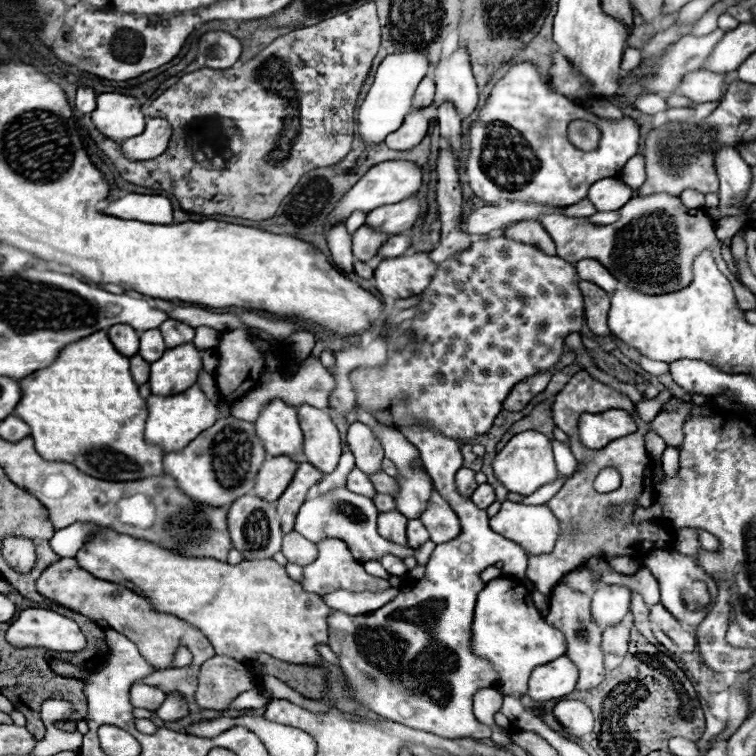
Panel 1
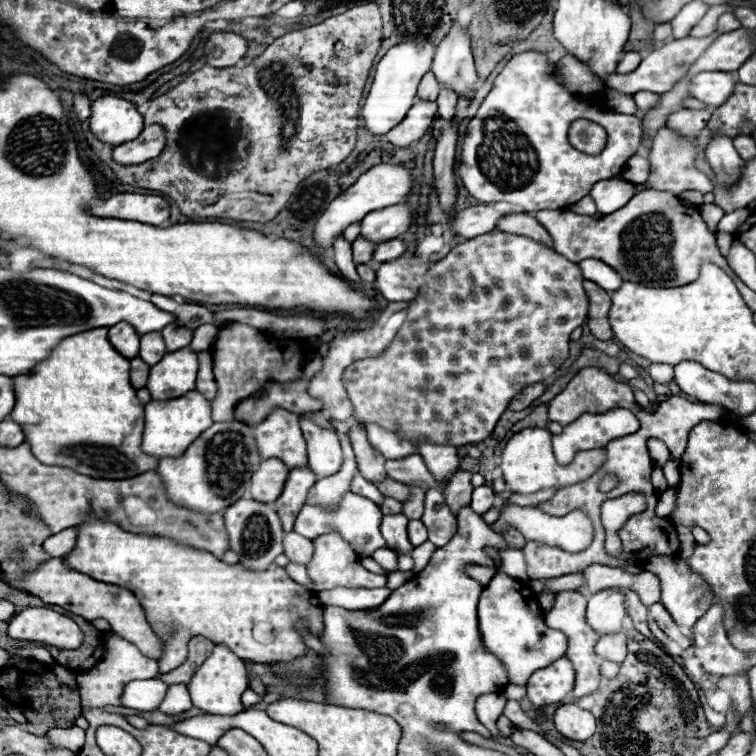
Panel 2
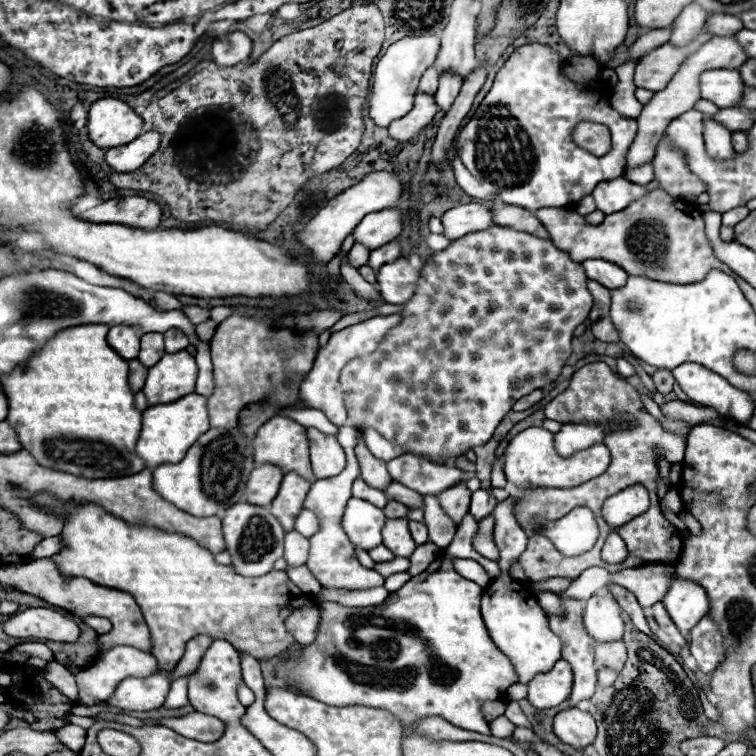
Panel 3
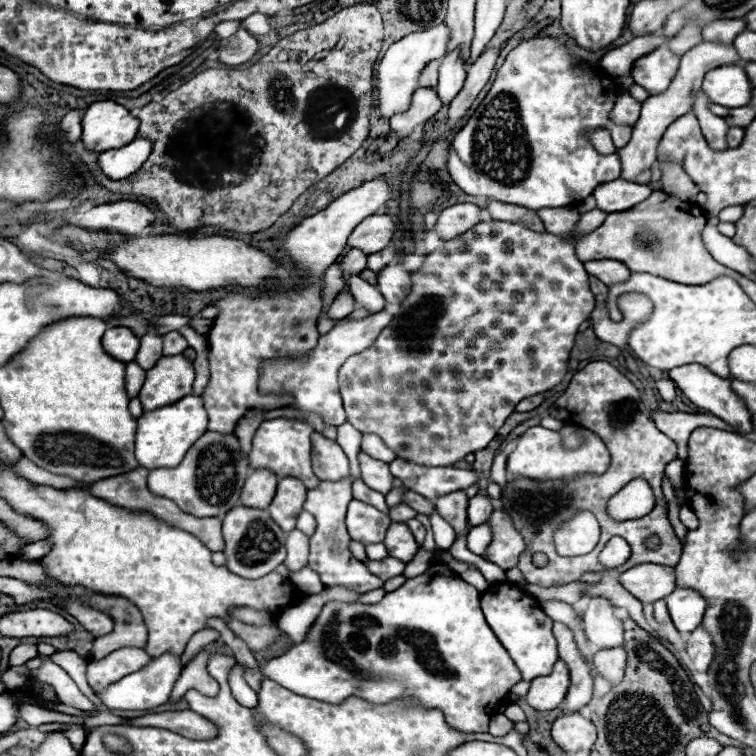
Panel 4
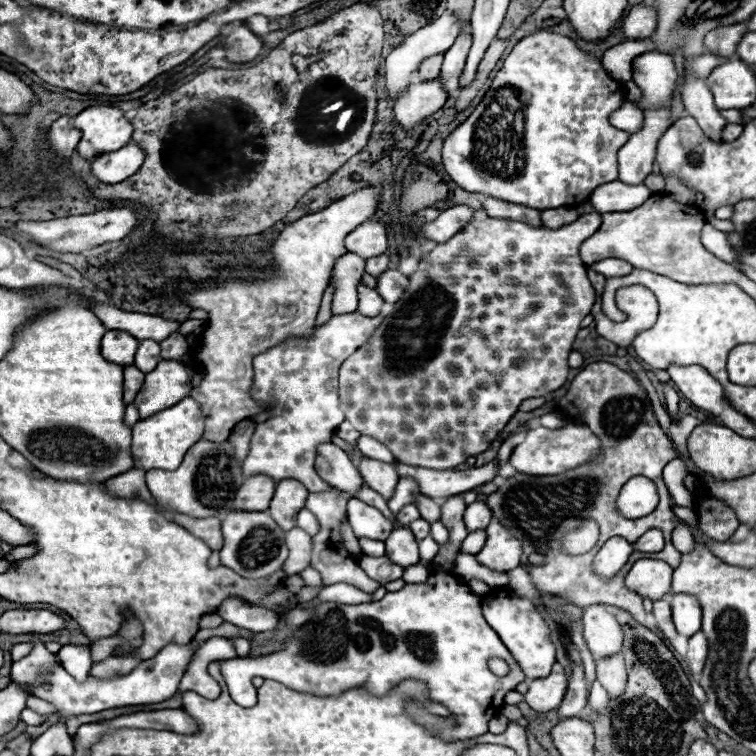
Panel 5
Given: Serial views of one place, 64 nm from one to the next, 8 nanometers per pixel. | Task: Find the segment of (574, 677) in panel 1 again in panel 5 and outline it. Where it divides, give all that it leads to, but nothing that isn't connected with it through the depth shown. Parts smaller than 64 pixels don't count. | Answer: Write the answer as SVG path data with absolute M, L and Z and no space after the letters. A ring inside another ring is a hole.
M556 662L550 676L530 682L530 690L524 694L524 700L536 712L550 712L550 710L556 710L560 706L560 702L566 694L566 688L568 688L566 672Z

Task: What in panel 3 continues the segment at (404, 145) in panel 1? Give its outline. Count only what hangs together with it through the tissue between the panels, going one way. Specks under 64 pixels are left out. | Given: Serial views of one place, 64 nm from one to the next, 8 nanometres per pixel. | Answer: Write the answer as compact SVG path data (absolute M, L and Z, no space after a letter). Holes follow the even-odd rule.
M416 94L414 98L414 108L400 120L392 122L392 126L388 126L388 134L400 142L406 144L410 142L414 136L418 136L434 118L434 114L438 112L436 100L434 96L428 94Z

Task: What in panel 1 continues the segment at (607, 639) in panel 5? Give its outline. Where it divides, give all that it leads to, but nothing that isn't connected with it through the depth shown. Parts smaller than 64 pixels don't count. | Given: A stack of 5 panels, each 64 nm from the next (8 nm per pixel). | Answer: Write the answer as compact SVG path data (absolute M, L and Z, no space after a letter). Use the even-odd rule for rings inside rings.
M606 584L592 594L592 618L602 626L620 622L630 612L632 590L620 584Z

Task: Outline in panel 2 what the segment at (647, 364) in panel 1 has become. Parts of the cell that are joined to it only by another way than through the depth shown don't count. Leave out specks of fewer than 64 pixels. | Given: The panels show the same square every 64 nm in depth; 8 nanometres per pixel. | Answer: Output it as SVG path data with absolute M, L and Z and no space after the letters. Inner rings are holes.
M650 364L648 366L648 374L654 378L654 382L660 382L660 384L668 384L672 380L672 366L668 364Z

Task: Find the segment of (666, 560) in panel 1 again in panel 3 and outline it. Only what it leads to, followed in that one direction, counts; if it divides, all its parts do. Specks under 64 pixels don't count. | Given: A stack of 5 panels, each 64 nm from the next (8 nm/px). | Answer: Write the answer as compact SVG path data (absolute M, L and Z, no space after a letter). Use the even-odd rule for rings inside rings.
M676 566L670 568L670 588L664 596L664 606L680 630L690 630L710 610L710 600L704 588L692 580L682 580L676 574Z

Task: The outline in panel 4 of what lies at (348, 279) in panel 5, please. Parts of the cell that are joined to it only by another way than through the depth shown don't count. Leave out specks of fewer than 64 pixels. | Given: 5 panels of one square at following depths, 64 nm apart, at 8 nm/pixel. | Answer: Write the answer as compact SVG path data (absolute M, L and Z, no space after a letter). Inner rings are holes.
M352 248L346 254L346 258L342 260L342 272L344 272L344 276L348 276L348 274L360 274L360 270L364 270L364 268L366 268L366 254L362 250L358 250L358 248ZM344 290L342 294L336 296L334 304L330 306L330 310L328 310L328 318L330 318L330 320L340 320L340 318L348 316L352 310L354 310L354 298L352 298L350 290Z

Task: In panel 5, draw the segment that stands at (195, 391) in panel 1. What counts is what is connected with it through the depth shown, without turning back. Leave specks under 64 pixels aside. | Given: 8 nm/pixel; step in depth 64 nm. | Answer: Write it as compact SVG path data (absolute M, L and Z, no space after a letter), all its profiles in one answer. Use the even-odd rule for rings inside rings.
M186 396L178 404L160 410L148 418L138 420L132 426L132 458L136 468L158 468L158 470L176 470L184 454L194 446L204 434L204 414L194 398Z

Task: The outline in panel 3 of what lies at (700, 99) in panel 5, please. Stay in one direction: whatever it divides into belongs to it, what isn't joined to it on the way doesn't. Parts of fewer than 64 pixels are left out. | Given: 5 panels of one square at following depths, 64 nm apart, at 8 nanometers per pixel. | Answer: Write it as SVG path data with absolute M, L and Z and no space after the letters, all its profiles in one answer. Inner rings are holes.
M712 118L704 120L704 140L706 140L706 152L714 160L732 160L736 156L732 142L730 142L730 132L714 122Z

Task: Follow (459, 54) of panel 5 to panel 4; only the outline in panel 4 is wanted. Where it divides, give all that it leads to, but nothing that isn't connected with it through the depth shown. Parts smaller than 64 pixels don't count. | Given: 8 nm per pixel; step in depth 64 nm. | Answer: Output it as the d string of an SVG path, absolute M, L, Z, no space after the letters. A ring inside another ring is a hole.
M456 52L442 58L440 64L440 80L438 80L438 98L442 104L450 104L456 94L462 90L462 84L466 80L466 68L460 66L460 56Z

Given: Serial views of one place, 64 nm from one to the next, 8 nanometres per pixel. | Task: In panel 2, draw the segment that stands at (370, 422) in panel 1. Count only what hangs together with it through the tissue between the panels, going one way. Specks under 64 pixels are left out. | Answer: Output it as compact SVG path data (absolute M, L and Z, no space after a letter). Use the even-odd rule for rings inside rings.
M368 423L366 432L368 440L372 440L372 446L386 458L386 460L402 460L410 454L416 454L416 446L410 440L404 440L402 436L384 430L378 424ZM410 486L410 496L408 496L408 500L402 502L402 514L406 518L422 518L424 494L426 494L426 490L422 490L418 486Z

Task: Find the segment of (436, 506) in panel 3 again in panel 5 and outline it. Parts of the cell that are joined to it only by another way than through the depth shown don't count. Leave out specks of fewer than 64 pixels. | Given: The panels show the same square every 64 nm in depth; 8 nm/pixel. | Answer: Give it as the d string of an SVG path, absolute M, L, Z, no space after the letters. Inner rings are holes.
M438 520L438 522L432 522L432 538L438 542L438 544L446 544L450 540L450 534L448 534L448 528Z

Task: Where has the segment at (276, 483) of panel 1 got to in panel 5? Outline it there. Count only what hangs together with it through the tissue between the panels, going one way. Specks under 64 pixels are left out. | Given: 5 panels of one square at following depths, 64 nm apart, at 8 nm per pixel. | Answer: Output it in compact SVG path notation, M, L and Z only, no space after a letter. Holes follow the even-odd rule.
M254 474L240 486L234 508L236 510L268 510L276 482L266 474Z

